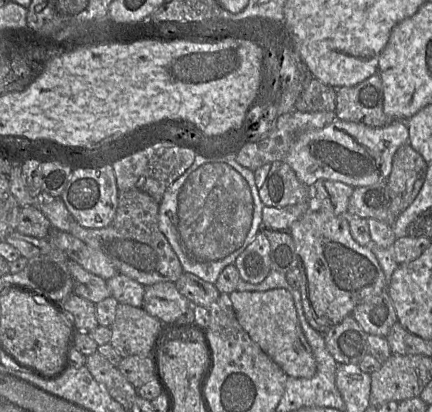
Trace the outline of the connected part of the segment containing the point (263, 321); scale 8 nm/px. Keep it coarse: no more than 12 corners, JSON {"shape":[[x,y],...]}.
{"shape":[[286,289],[229,294],[239,324],[286,373],[317,364]]}

